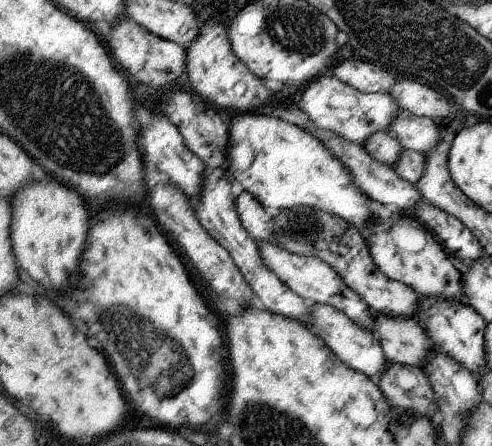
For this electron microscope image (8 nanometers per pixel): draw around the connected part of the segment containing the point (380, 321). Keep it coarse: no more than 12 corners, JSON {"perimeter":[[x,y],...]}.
{"perimeter":[[372,313],[386,360],[423,369],[436,349],[415,318]]}

